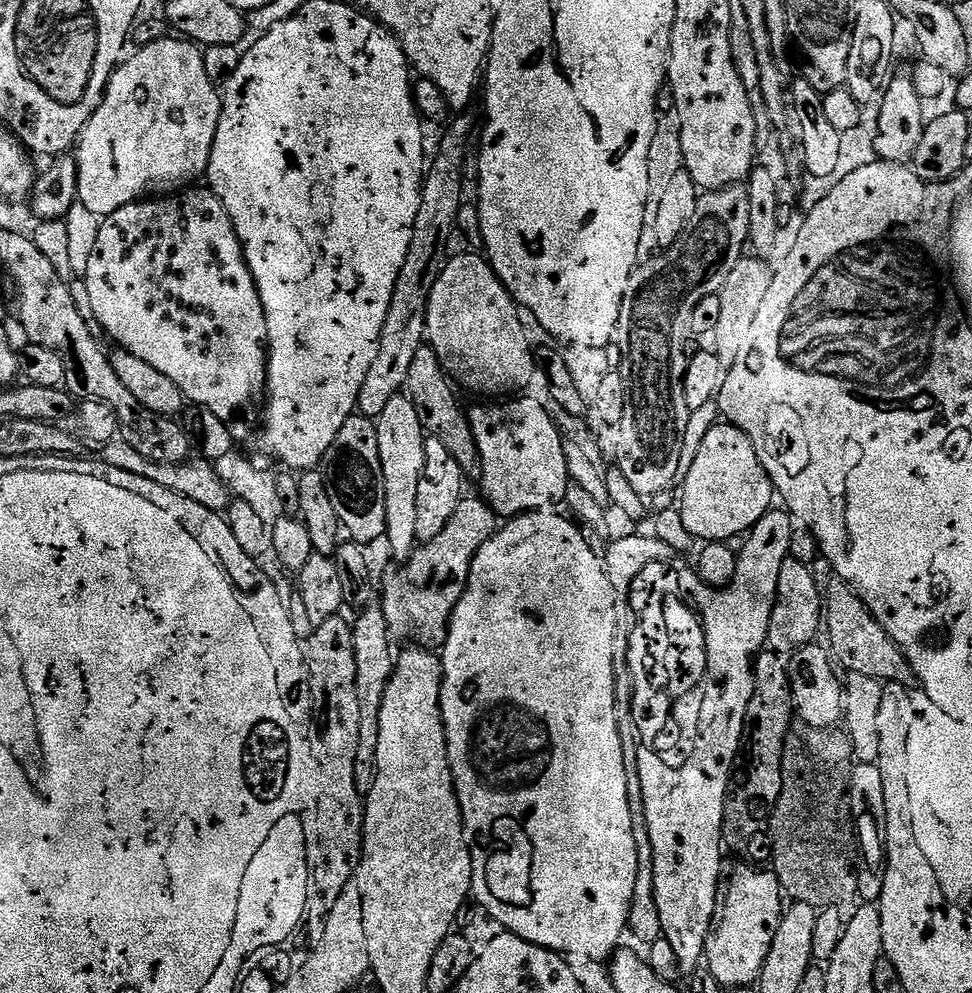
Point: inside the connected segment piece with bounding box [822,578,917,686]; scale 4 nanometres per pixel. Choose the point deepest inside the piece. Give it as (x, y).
(858, 642)

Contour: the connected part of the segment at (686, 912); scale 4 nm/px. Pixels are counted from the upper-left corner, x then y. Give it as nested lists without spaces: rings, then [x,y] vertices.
[[[770,510],[763,518],[758,521],[753,528],[747,533],[746,539],[743,541],[744,549],[739,549],[736,557],[736,569],[734,570],[734,578],[728,584],[727,588],[714,589],[709,588],[698,577],[691,567],[679,569],[676,572],[677,582],[675,587],[678,589],[679,595],[694,609],[699,620],[704,625],[705,632],[705,650],[708,655],[707,675],[703,679],[702,687],[697,687],[689,693],[681,695],[674,703],[671,712],[671,721],[677,726],[682,734],[696,731],[696,749],[692,752],[692,757],[681,766],[677,772],[659,772],[656,768],[640,769],[641,782],[641,798],[644,803],[644,812],[646,818],[646,826],[648,831],[646,839],[652,847],[652,873],[654,874],[654,894],[656,895],[656,905],[658,906],[659,921],[662,924],[662,937],[670,944],[674,952],[674,956],[679,966],[679,971],[689,974],[695,971],[699,964],[703,961],[705,938],[708,936],[709,926],[712,923],[714,902],[717,898],[717,886],[720,884],[722,875],[722,859],[720,860],[719,852],[722,849],[722,837],[720,827],[724,821],[724,797],[728,795],[728,777],[732,775],[732,762],[736,759],[737,752],[740,751],[740,735],[744,729],[744,719],[746,718],[746,706],[750,706],[750,698],[754,694],[754,678],[752,670],[754,667],[754,657],[765,647],[768,639],[768,627],[770,626],[770,614],[772,607],[776,601],[776,591],[778,590],[778,574],[782,574],[782,566],[790,559],[788,551],[790,550],[790,538],[794,531],[794,520],[787,511]]]

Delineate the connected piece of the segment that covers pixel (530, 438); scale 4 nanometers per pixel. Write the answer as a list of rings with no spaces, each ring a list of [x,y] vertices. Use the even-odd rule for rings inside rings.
[[[512,398],[509,404],[496,404],[493,408],[472,408],[467,409],[466,421],[468,428],[473,432],[473,440],[477,444],[477,454],[479,456],[479,471],[478,478],[480,478],[480,488],[483,499],[486,501],[487,507],[491,511],[495,512],[497,517],[500,518],[515,518],[523,516],[525,512],[538,512],[541,510],[551,509],[552,504],[560,504],[565,499],[570,485],[568,470],[566,464],[566,456],[564,454],[565,443],[560,442],[560,434],[556,430],[555,424],[552,422],[552,416],[547,412],[545,405],[537,400],[531,400],[529,398],[523,398],[523,400],[514,400],[518,398]]]

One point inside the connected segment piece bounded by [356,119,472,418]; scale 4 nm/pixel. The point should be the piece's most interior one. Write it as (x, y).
(403, 333)

